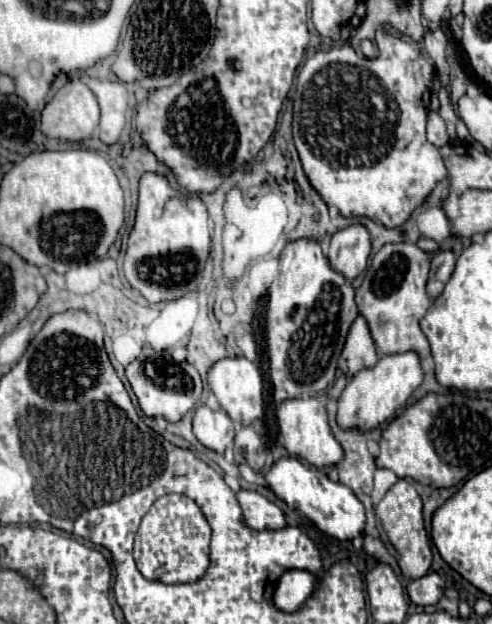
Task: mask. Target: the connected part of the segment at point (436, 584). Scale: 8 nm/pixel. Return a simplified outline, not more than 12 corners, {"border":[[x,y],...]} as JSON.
{"border":[[434,571],[408,583],[408,597],[420,607],[436,605],[444,579]]}

